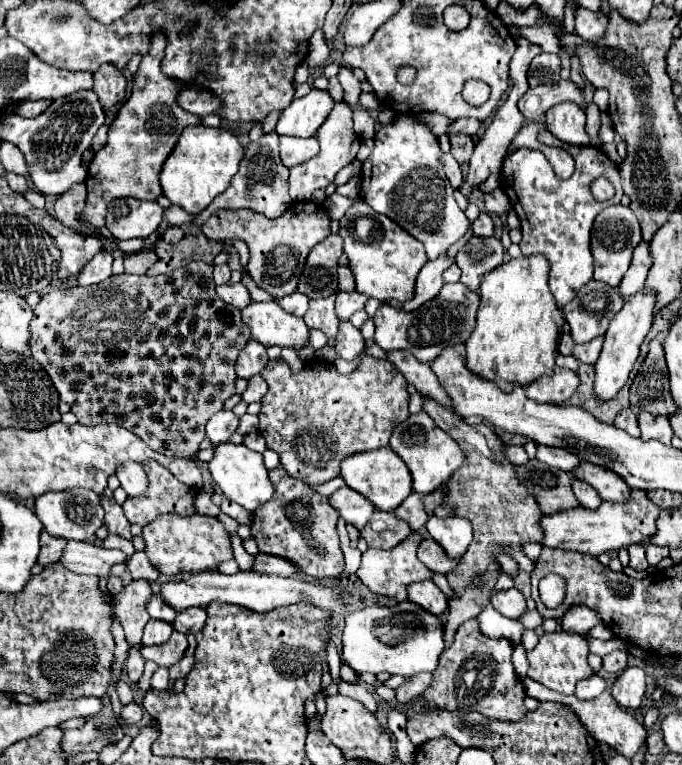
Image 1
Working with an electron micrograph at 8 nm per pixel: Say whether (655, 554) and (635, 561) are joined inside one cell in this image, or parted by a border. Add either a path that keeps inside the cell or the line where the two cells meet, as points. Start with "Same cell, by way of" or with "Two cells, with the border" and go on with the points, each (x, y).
Two cells, with the border (643, 544), (649, 565)

